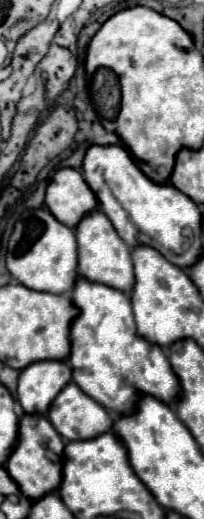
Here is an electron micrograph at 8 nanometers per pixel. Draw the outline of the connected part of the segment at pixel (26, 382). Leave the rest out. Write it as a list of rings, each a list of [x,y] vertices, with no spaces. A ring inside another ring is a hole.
[[[35,361],[19,373],[17,399],[25,413],[47,413],[49,403],[57,391],[71,381],[71,367],[67,361]]]

